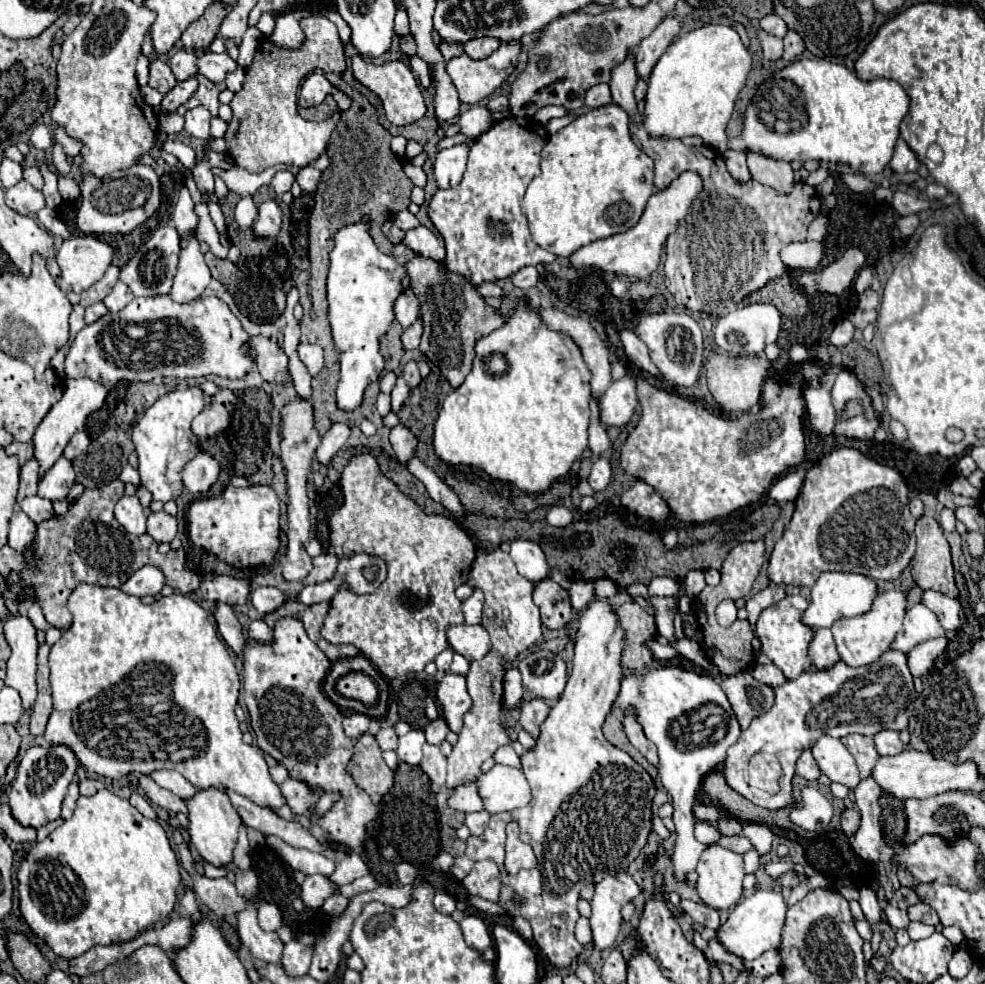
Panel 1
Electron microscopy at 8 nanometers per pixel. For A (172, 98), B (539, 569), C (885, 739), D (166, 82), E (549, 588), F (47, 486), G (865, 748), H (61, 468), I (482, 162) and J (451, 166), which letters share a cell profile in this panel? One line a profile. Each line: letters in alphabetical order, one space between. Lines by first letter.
A
B
C
D
E
F H
G
I
J

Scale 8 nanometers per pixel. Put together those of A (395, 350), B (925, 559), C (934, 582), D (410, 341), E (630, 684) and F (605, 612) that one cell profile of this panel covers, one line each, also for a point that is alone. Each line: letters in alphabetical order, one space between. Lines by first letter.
A
B C
D
E
F

